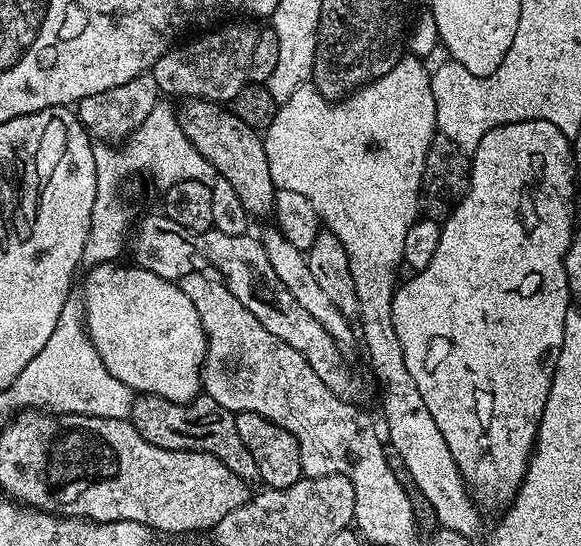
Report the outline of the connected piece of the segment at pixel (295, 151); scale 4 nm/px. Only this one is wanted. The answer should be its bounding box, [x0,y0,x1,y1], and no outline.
[264,57,438,464]

